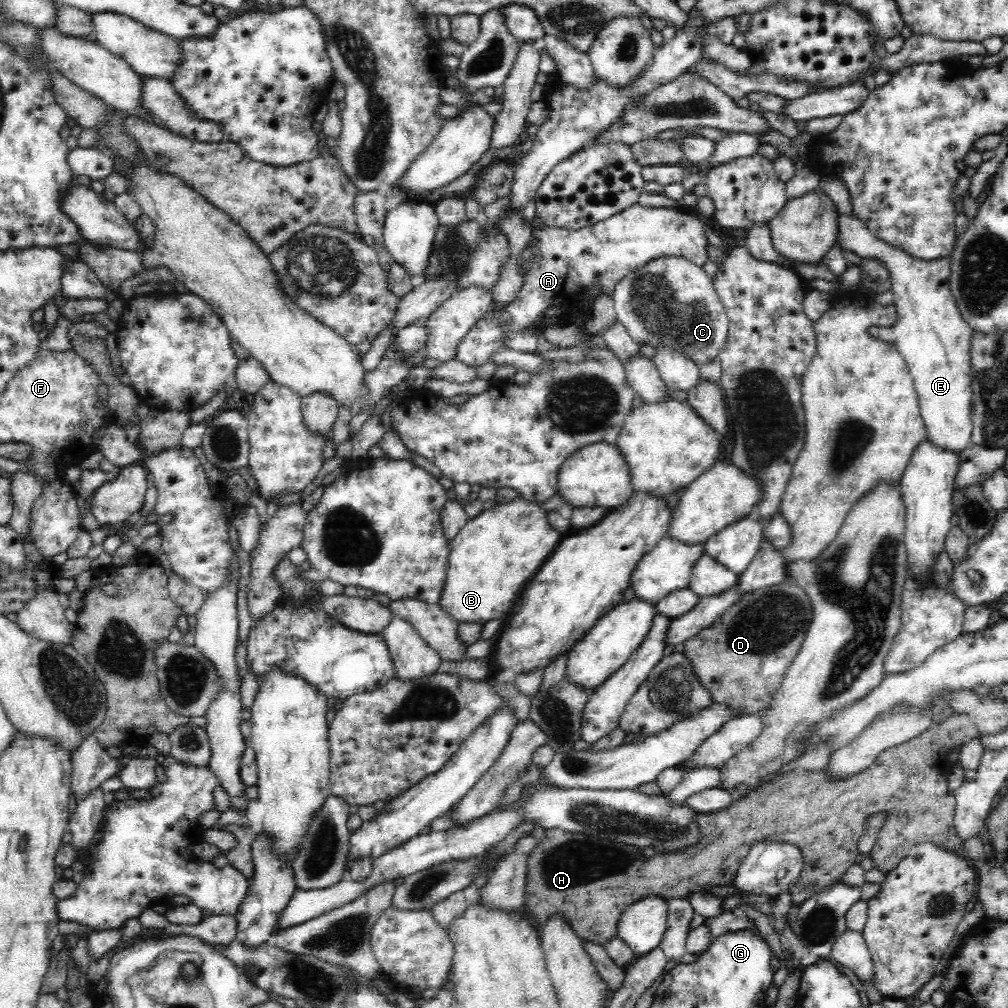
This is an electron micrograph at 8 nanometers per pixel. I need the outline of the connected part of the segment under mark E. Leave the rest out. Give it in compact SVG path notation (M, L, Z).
M838 212L838 240L837 244L842 252L852 251L861 259L878 259L888 269L893 292L893 303L896 306L897 319L890 326L872 326L870 334L884 342L892 344L905 359L909 369L915 391L919 400L919 409L925 424L927 440L943 452L953 452L959 456L972 443L972 389L971 389L971 340L974 331L960 316L955 298L949 287L950 258L940 257L936 260L922 260L910 256L884 240L876 239L869 228L854 216Z

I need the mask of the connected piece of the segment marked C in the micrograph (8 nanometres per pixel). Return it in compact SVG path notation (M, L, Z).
M684 257L652 259L616 283L612 299L617 319L640 346L676 349L700 368L719 357L729 333L729 318L712 279Z

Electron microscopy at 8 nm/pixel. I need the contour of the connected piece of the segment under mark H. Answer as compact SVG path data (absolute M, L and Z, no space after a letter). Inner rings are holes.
M952 713L952 718L948 718L948 720L946 720L946 722L942 722L940 726L931 726L930 730L926 729L924 732L921 732L918 735L918 738L914 737L902 744L893 746L892 748L887 748L884 752L881 752L877 756L874 762L867 769L857 775L852 775L849 779L826 782L826 780L824 780L824 776L822 776L822 772L808 772L808 774L804 774L804 776L800 776L800 778L796 778L794 774L786 774L786 776L784 776L784 773L779 775L779 777L768 778L765 782L762 782L757 789L752 790L749 795L741 800L735 800L729 807L726 807L721 811L703 813L703 815L700 815L697 818L697 822L699 822L699 832L701 832L701 836L699 840L696 840L696 843L692 844L691 847L688 847L685 851L668 852L668 856L654 856L652 860L644 860L644 856L638 856L638 847L634 847L634 845L600 839L595 835L586 835L585 833L566 832L561 830L561 828L546 828L544 829L544 836L542 836L542 840L538 841L538 844L536 844L527 860L526 884L524 886L523 902L524 912L528 913L528 916L532 916L533 919L537 921L538 926L544 926L551 916L564 917L564 920L566 920L567 924L575 930L576 936L578 936L584 944L604 946L610 939L615 938L618 935L618 921L620 921L622 913L631 904L638 902L638 900L644 898L644 896L650 896L652 894L654 896L661 896L664 900L686 898L686 896L688 896L688 894L692 894L692 892L704 893L703 891L706 886L730 885L735 879L741 860L748 854L748 851L752 848L752 846L758 842L768 841L785 842L789 845L794 845L794 847L800 849L800 853L802 853L803 864L801 875L798 876L798 878L796 878L796 880L792 882L788 888L788 893L791 896L791 906L800 906L805 900L811 899L812 896L818 894L818 892L820 892L823 888L840 882L843 874L854 864L854 855L858 853L857 842L860 840L862 832L864 832L866 819L870 818L872 814L876 814L876 812L886 812L886 814L888 814L886 823L880 829L877 841L870 853L875 868L884 873L896 868L896 865L908 854L908 851L920 843L930 842L940 844L940 847L944 848L944 851L951 851L952 849L960 848L960 837L956 835L954 821L952 821L952 818L954 817L955 797L952 797L952 795L948 793L948 789L946 789L946 776L950 774L954 764L950 764L946 758L948 758L948 750L950 750L950 748L970 742L970 740L976 739L978 734L979 731L977 730L976 723L972 721L972 718L968 715L956 715Z

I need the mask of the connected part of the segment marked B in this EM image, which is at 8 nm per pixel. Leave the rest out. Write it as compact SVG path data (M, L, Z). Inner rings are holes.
M521 496L505 504L497 504L492 510L483 510L479 516L470 519L449 546L446 558L447 578L438 602L440 608L457 624L476 623L483 626L489 620L505 619L520 592L526 588L544 564L544 560L554 552L556 544L560 542L560 534L552 530L546 514L540 504L524 500Z

